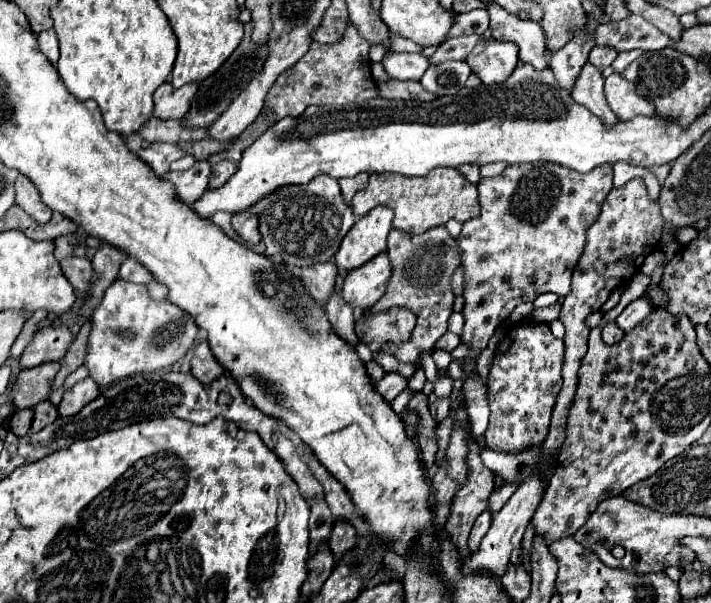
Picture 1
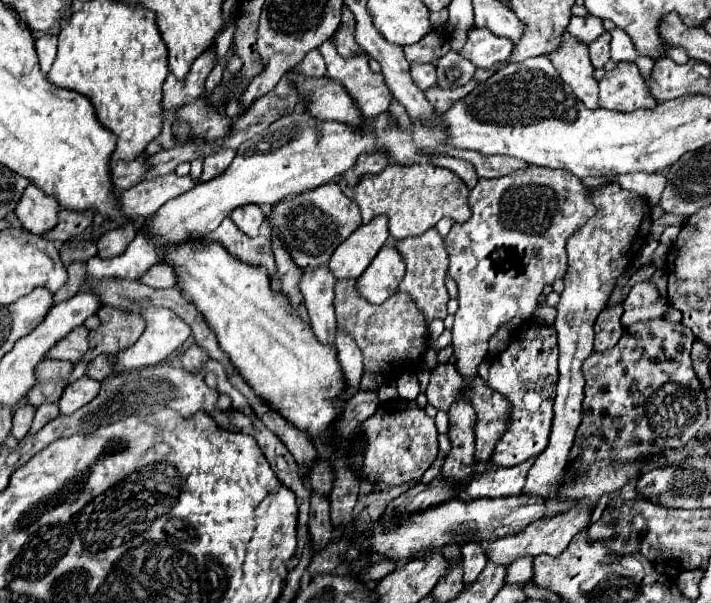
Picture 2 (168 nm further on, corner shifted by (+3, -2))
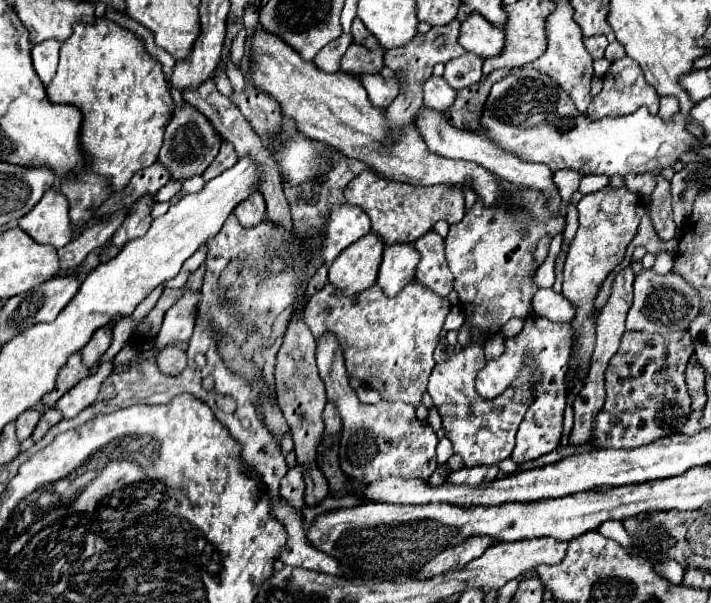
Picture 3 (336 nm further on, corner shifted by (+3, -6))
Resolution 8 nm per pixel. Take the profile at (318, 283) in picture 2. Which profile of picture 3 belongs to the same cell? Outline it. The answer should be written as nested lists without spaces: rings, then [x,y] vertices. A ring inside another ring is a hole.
[[[329,331],[317,339],[317,367],[327,389],[327,399],[339,407],[343,419],[339,461],[347,477],[357,479],[357,483],[375,483],[377,479],[387,479],[393,475],[417,479],[431,477],[431,473],[437,469],[435,449],[439,439],[427,423],[421,423],[415,417],[415,407],[409,407],[401,401],[379,401],[377,405],[363,405],[347,383],[341,345]]]

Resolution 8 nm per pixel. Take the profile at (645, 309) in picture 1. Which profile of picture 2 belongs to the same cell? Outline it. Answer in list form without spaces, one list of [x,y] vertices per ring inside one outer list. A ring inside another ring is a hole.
[[[641,281],[631,287],[625,303],[625,313],[621,317],[621,323],[633,325],[639,321],[651,321],[651,319],[661,319],[669,311],[669,301],[663,297],[653,281]]]

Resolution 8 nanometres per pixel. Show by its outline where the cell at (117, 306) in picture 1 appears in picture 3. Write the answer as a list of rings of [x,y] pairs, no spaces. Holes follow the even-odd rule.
[[[185,293],[167,313],[161,325],[159,335],[155,337],[153,351],[161,351],[169,345],[187,343],[191,339],[195,327],[195,311],[197,311],[199,293]]]

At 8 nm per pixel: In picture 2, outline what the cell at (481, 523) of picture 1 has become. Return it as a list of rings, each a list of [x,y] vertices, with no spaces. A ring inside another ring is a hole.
[[[465,543],[461,547],[461,553],[463,553],[463,585],[467,587],[475,583],[479,573],[485,569],[487,559],[479,543]]]

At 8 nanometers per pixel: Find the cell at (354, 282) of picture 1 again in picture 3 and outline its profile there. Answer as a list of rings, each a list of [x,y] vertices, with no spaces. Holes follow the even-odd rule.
[[[385,245],[383,263],[379,267],[375,285],[379,285],[387,297],[395,297],[407,283],[415,279],[417,263],[419,253],[413,249],[413,245]]]

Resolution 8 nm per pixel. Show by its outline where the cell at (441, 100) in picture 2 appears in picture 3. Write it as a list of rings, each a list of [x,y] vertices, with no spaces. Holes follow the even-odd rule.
[[[497,69],[497,71],[489,73],[487,77],[483,77],[479,83],[475,83],[473,87],[461,89],[457,93],[457,99],[453,101],[453,107],[449,107],[449,111],[445,111],[445,117],[449,119],[449,123],[455,127],[461,127],[461,129],[477,129],[479,117],[481,117],[481,107],[489,95],[491,85],[495,81],[503,79],[505,75],[509,75],[509,69]]]

